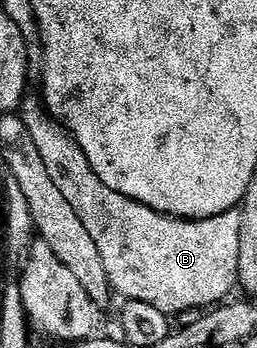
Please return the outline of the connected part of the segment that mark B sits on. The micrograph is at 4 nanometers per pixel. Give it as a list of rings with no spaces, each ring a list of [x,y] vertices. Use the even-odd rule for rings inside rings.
[[[27,97],[23,99],[20,114],[24,125],[28,125],[28,133],[32,133],[32,141],[36,141],[36,149],[44,160],[44,166],[48,168],[52,182],[60,188],[60,193],[67,199],[68,205],[72,205],[72,209],[76,209],[76,217],[80,217],[80,221],[84,221],[84,229],[88,229],[92,241],[96,241],[96,249],[100,249],[100,261],[104,261],[104,273],[108,273],[108,281],[111,288],[117,294],[119,291],[122,294],[121,298],[123,300],[144,301],[144,305],[153,305],[156,309],[160,309],[160,313],[164,313],[167,317],[181,317],[186,311],[202,311],[203,309],[213,308],[215,305],[221,304],[229,296],[226,294],[230,290],[235,290],[238,281],[236,257],[240,253],[240,210],[226,211],[222,215],[213,215],[207,219],[172,219],[169,215],[162,215],[158,211],[148,209],[144,205],[140,205],[136,201],[116,193],[112,189],[108,189],[108,185],[104,185],[104,181],[100,181],[100,177],[96,177],[92,165],[88,165],[88,157],[84,157],[84,149],[80,149],[80,145],[71,137],[69,131],[52,118],[41,98],[35,97],[33,99],[33,97]]]

